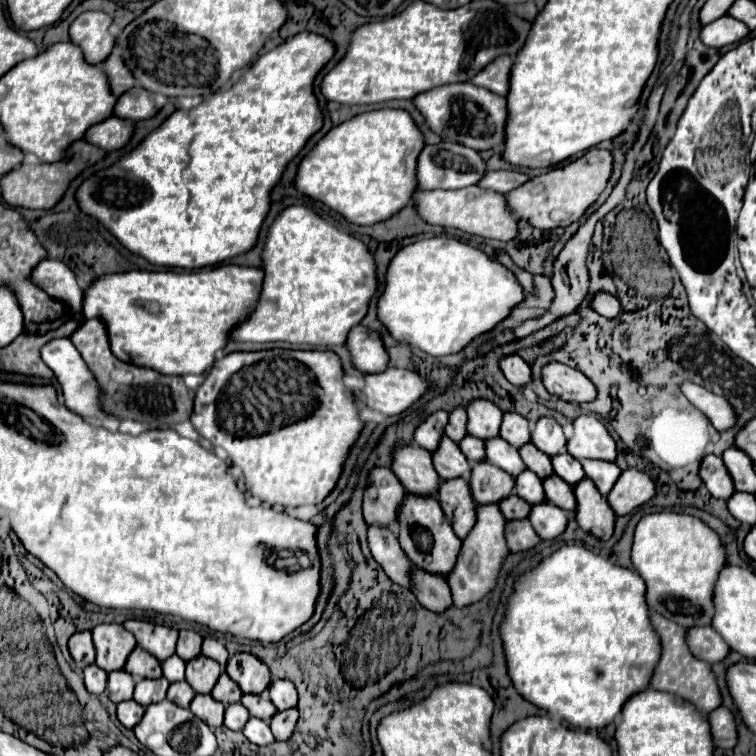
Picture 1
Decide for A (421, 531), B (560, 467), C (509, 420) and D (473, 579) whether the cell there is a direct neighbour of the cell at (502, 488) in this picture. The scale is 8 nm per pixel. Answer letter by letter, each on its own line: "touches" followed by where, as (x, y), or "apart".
A: apart
B: apart
C: apart
D: touches (486, 503)

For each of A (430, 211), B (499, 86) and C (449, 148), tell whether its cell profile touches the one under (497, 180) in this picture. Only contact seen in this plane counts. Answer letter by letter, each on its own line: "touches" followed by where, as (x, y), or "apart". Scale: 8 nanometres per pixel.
A: touches (489, 189)
B: apart
C: touches (480, 176)

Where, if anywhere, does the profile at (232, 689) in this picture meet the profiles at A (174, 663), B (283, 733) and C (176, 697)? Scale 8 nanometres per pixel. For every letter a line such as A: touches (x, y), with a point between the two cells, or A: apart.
A: apart
B: apart
C: apart

